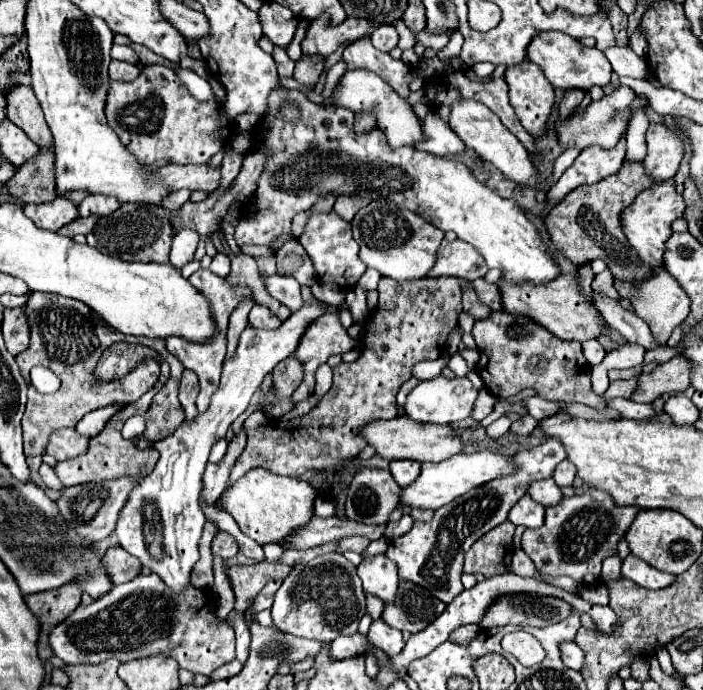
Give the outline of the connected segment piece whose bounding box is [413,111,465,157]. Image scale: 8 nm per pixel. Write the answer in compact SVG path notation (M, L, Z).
M429 111L423 123L423 141L413 147L419 151L427 151L427 153L443 157L449 153L461 153L465 149L465 143L449 129L447 123L439 119L435 111Z

